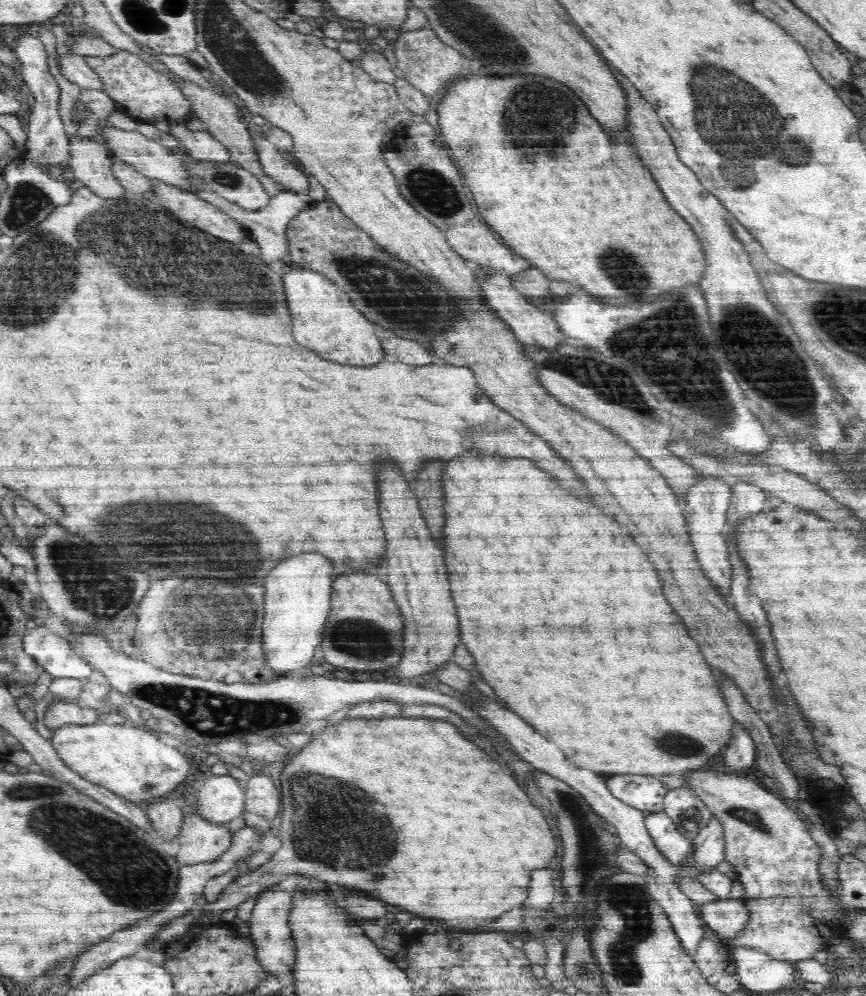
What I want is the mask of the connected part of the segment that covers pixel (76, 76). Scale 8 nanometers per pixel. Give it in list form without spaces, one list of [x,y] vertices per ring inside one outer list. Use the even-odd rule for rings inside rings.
[[[57,53],[56,60],[58,60],[60,66],[60,73],[66,80],[88,89],[100,90],[102,88],[100,79],[98,79],[98,76],[92,71],[82,55]]]

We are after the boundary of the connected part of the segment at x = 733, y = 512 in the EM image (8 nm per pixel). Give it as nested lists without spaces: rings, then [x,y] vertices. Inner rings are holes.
[[[738,480],[738,484],[734,486],[734,494],[732,494],[732,502],[728,508],[728,524],[738,522],[736,518],[744,516],[744,514],[752,514],[764,508],[764,500],[766,500],[766,492],[760,490],[758,486],[752,486],[748,482]]]

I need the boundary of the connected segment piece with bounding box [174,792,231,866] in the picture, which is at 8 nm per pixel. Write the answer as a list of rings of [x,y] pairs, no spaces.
[[[193,792],[179,800],[186,810],[182,832],[178,836],[180,846],[174,857],[181,866],[220,862],[231,847],[231,833],[226,826],[213,826],[194,814]]]

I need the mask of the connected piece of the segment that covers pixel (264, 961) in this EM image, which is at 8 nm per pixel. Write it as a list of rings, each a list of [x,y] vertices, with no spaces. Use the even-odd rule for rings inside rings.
[[[268,888],[256,896],[256,904],[249,918],[250,939],[254,949],[254,957],[258,965],[274,978],[281,980],[293,974],[294,942],[288,930],[288,910],[292,902],[291,890],[277,890]]]

